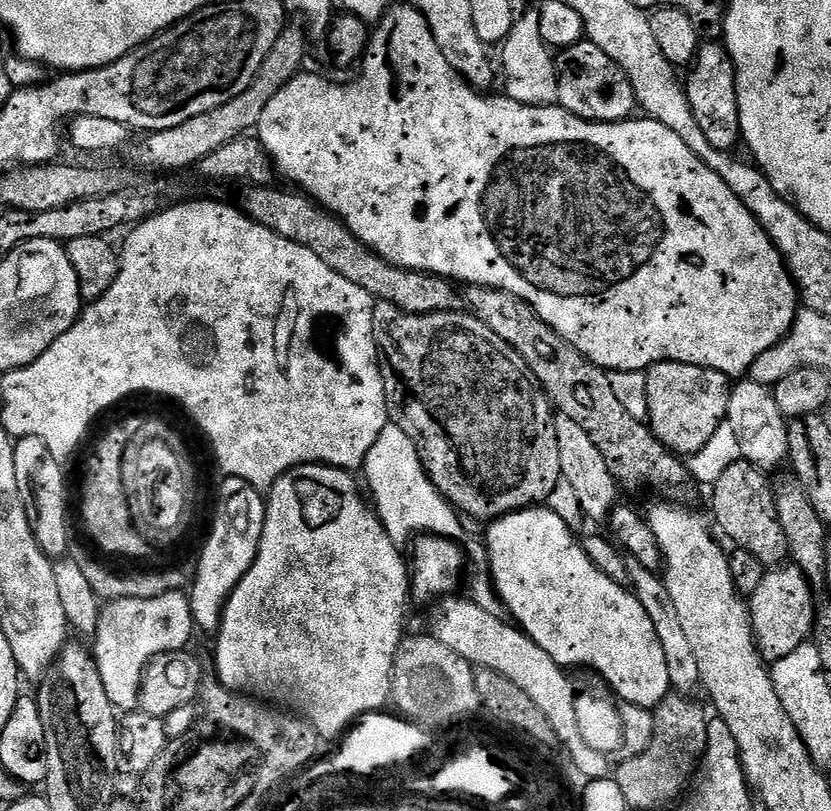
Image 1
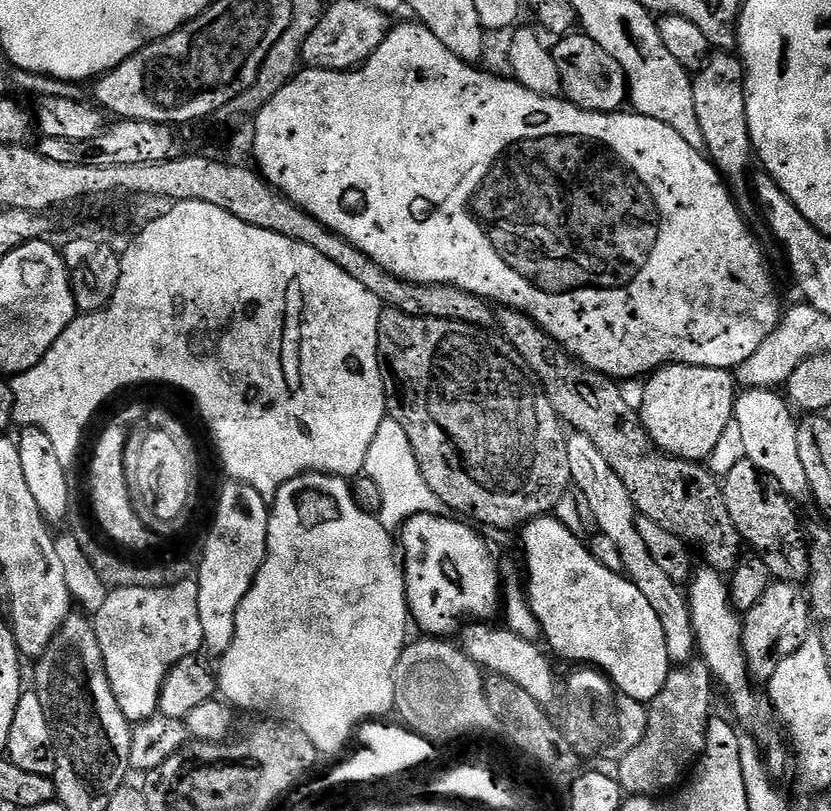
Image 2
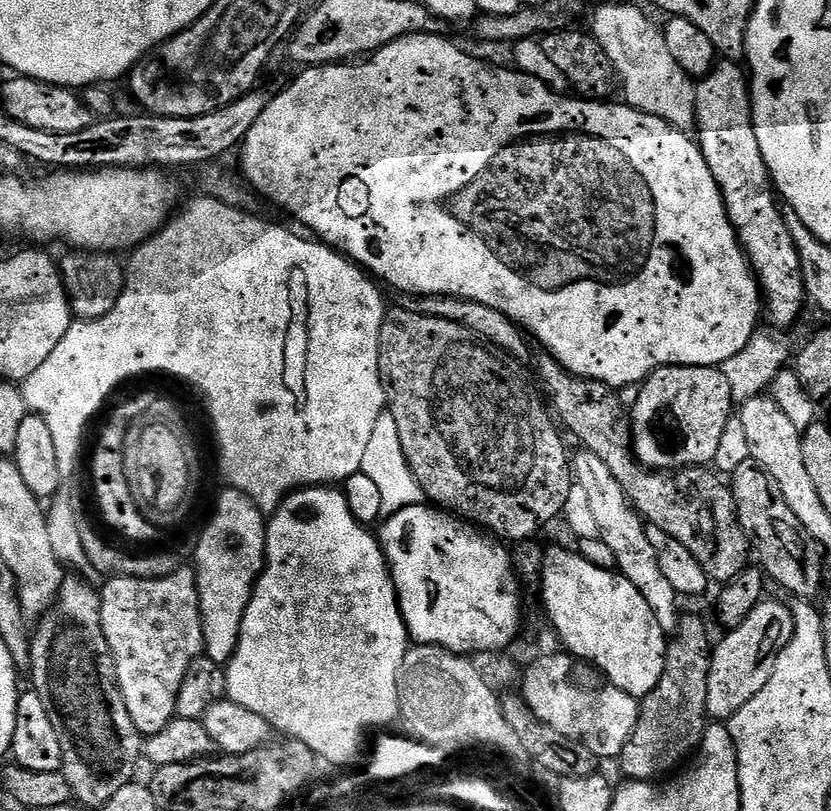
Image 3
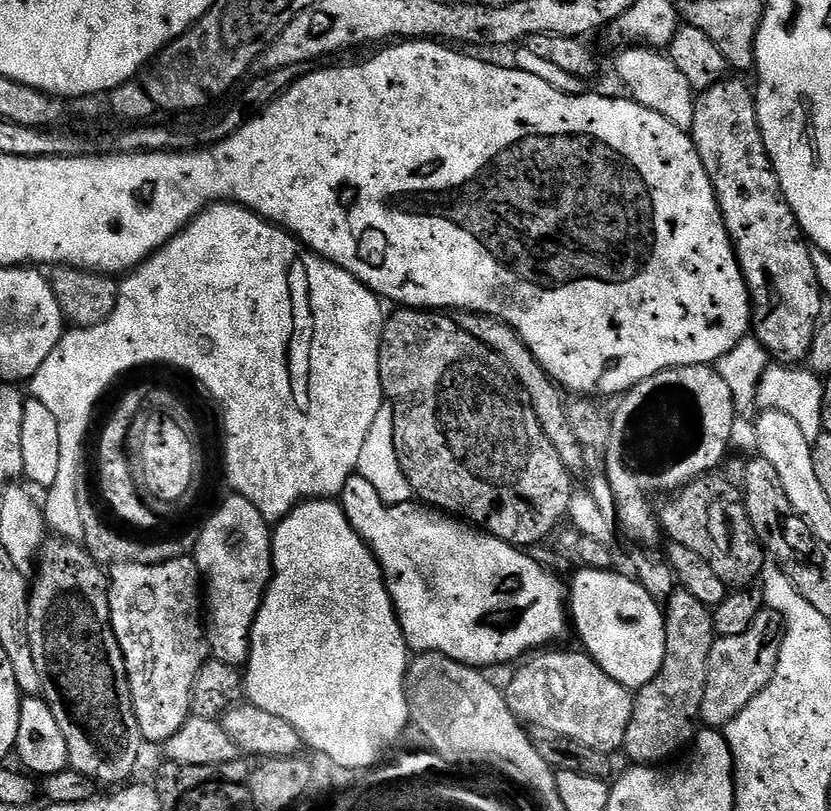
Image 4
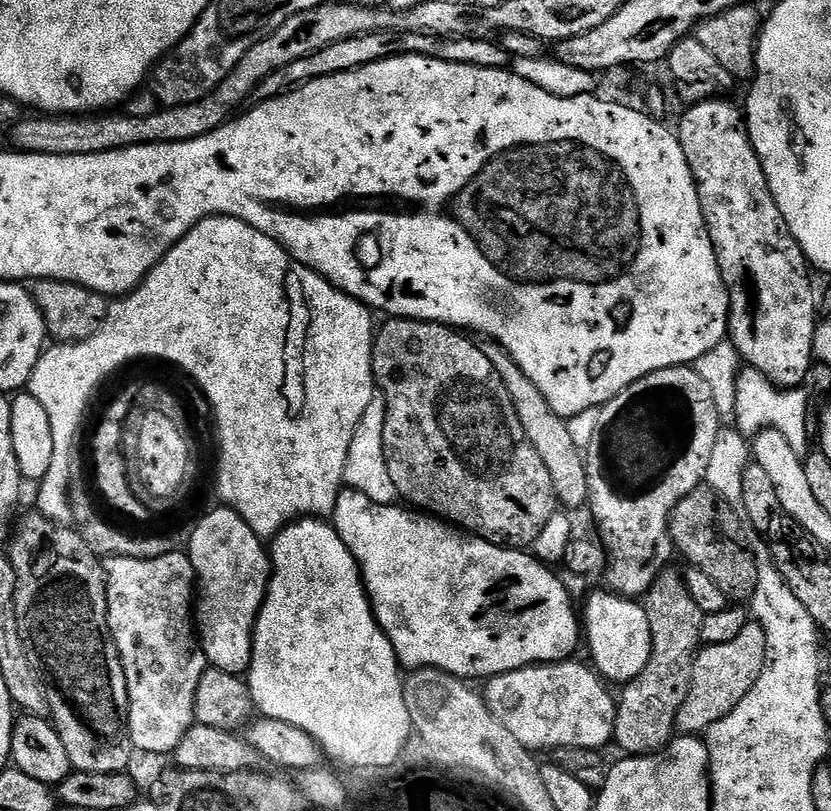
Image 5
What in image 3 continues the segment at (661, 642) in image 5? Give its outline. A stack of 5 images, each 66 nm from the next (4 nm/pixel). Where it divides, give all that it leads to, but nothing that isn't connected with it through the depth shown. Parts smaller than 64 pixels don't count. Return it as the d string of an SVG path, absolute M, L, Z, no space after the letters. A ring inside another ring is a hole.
M685 613L667 650L662 678L650 694L644 696L640 703L638 726L631 735L630 742L623 747L623 754L618 757L625 777L628 780L655 781L670 771L682 758L691 751L699 749L704 740L708 725L706 693L709 685L709 668L712 665L712 644L708 642L708 630L705 622L694 614Z

